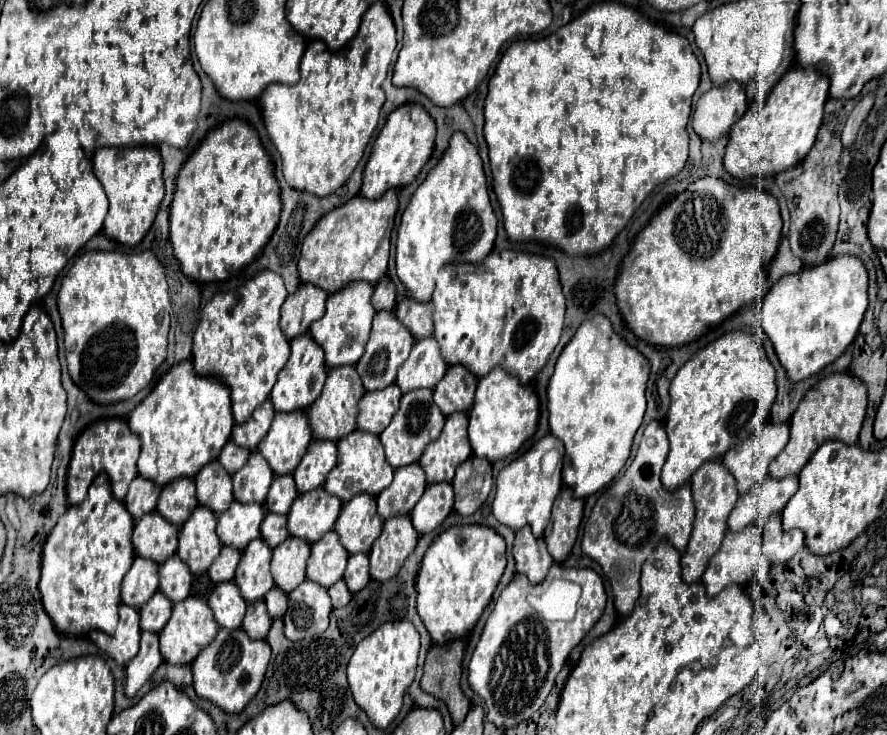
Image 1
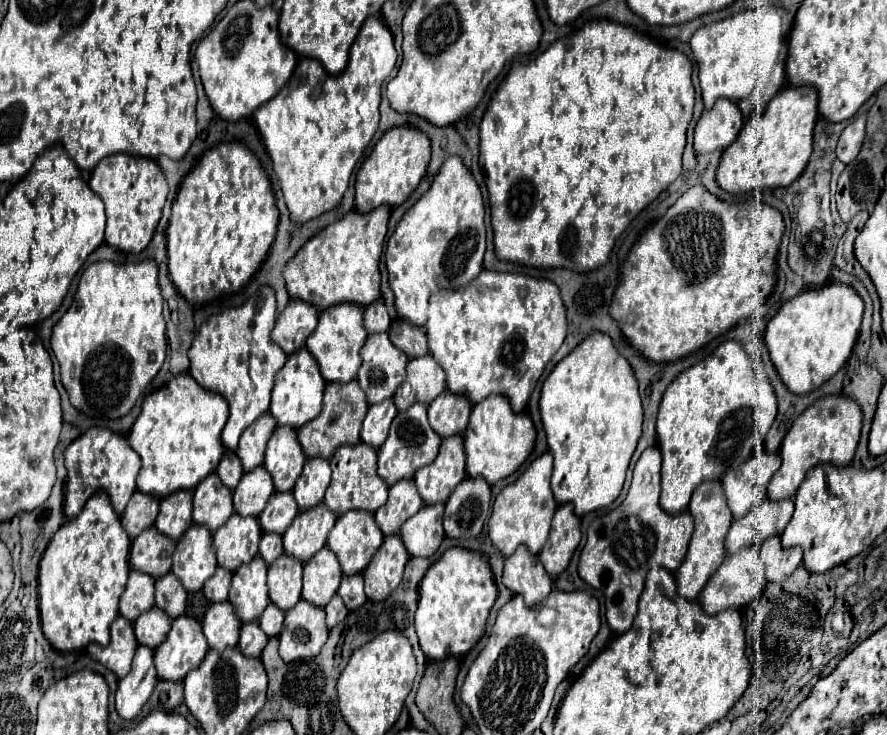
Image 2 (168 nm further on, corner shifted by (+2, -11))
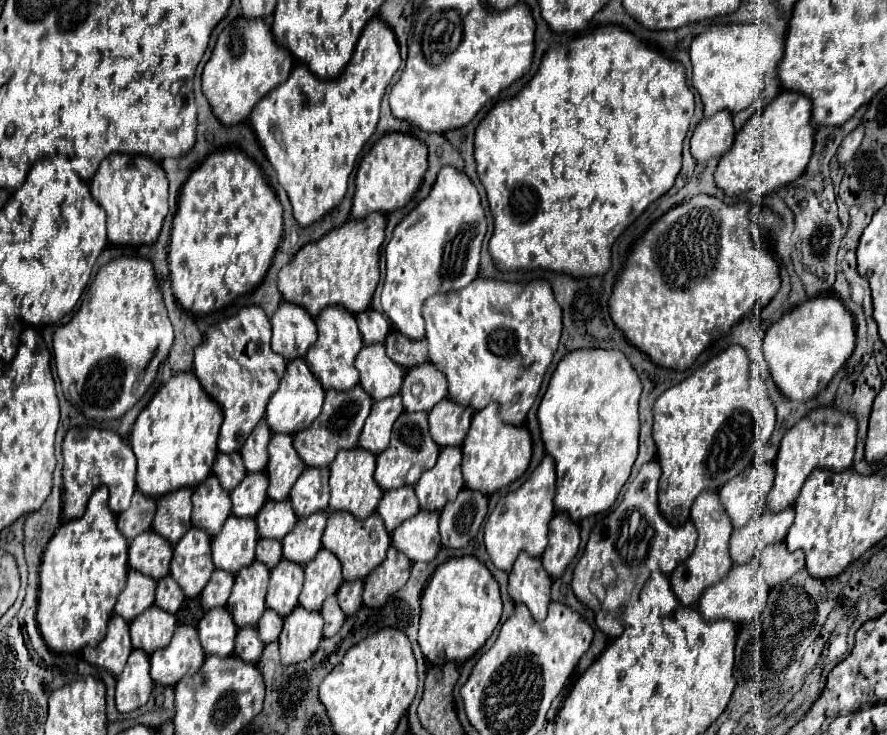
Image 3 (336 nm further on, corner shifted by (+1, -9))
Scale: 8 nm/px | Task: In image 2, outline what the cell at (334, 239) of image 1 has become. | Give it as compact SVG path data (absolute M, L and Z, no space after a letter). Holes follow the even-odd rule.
M380 205L370 213L352 209L340 221L314 235L284 269L288 295L314 305L318 311L344 301L360 303L362 307L376 301L380 297L378 263L384 249L390 211L390 205Z

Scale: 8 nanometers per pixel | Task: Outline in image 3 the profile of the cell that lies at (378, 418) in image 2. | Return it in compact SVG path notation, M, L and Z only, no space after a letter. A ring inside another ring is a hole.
M401 395L387 397L383 401L373 403L369 417L365 419L361 437L359 437L359 447L371 451L371 453L381 453L389 445L391 437L391 427L395 419L403 413L403 403Z

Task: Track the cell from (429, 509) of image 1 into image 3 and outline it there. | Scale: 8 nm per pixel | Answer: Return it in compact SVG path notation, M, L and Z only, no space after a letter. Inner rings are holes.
M419 511L415 517L399 525L395 533L391 533L391 545L413 563L433 561L441 549L439 513Z

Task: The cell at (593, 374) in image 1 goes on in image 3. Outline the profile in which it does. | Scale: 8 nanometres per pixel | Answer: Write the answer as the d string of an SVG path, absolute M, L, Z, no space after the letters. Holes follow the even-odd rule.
M577 349L567 353L541 399L537 419L541 427L541 437L547 455L553 457L557 469L557 497L555 509L571 515L575 523L589 515L607 511L627 481L631 467L637 459L637 439L639 439L639 415L637 403L641 397L641 379L631 367L629 359L617 349Z

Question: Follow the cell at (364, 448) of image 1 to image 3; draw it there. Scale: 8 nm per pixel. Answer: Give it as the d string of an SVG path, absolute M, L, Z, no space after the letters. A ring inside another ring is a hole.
M361 447L339 451L335 461L329 465L331 469L331 511L347 511L357 519L365 519L367 515L373 515L381 497L383 489L375 483L375 455L371 451L365 451Z

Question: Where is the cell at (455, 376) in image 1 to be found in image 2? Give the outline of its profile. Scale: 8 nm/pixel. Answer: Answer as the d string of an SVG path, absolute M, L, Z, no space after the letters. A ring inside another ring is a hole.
M444 389L428 405L428 421L442 439L450 435L462 435L468 425L470 411L472 411L470 399L462 397L460 393L452 393Z

